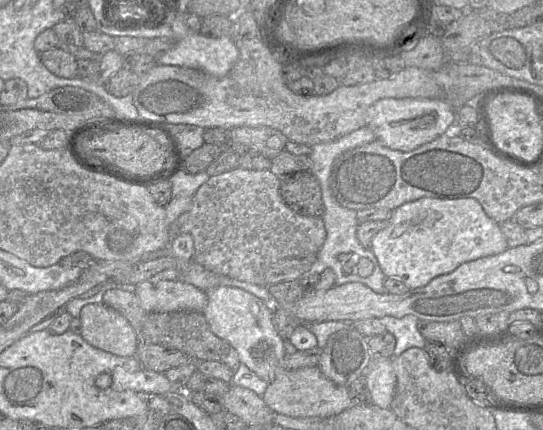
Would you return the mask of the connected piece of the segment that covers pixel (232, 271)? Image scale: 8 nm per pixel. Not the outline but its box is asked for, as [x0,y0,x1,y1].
[168,167,326,285]

